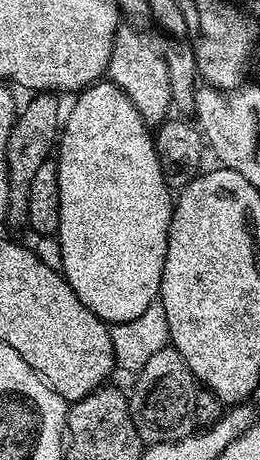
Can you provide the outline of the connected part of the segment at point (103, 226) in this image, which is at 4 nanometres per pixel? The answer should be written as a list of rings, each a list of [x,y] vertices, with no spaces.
[[[99,82],[83,88],[81,92],[77,93],[75,100],[78,101],[71,106],[70,113],[67,116],[65,113],[56,145],[56,163],[60,182],[60,226],[56,235],[60,242],[60,250],[64,253],[61,273],[72,286],[76,298],[80,298],[82,305],[88,310],[92,310],[92,314],[96,314],[101,320],[106,321],[107,325],[132,322],[132,318],[140,318],[140,314],[144,314],[144,310],[148,310],[148,306],[156,303],[162,291],[162,271],[168,250],[170,219],[174,213],[172,189],[167,186],[164,174],[160,170],[151,129],[140,118],[140,114],[136,114],[136,106],[132,106],[132,102],[128,102],[124,90],[120,90],[115,84],[109,82]]]

